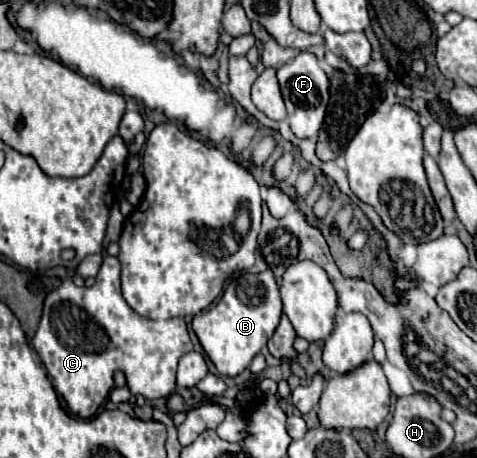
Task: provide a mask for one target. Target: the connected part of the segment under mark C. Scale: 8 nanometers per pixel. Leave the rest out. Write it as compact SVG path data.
M108 255L108 257L104 257L104 263L102 263L102 267L100 267L100 271L98 271L98 275L96 275L96 283L94 283L92 287L76 287L76 285L72 283L72 279L66 279L58 289L54 289L54 291L50 291L50 293L48 293L48 297L46 297L46 301L44 301L44 313L42 313L42 319L40 319L38 331L36 331L34 339L32 339L32 345L34 345L34 351L38 353L38 357L42 359L44 367L46 367L46 371L48 371L48 377L50 377L50 381L54 383L56 393L64 399L64 403L66 403L68 411L70 411L72 415L80 417L80 419L94 417L94 415L98 413L98 409L106 403L106 399L108 399L108 395L110 395L110 391L112 391L112 387L114 387L112 375L114 375L114 371L116 371L116 369L124 371L124 375L126 375L126 381L128 381L128 385L130 385L132 395L142 395L142 397L146 397L146 399L160 399L160 397L168 397L168 395L176 389L176 363L178 363L178 359L180 359L184 353L192 351L192 341L190 341L188 327L186 327L184 319L174 317L174 319L166 319L166 321L152 321L152 319L144 319L144 317L136 315L136 313L128 307L128 303L124 301L124 297L122 297L122 293L120 293L120 263L118 263L118 259L116 259L116 257L110 257L110 255Z

